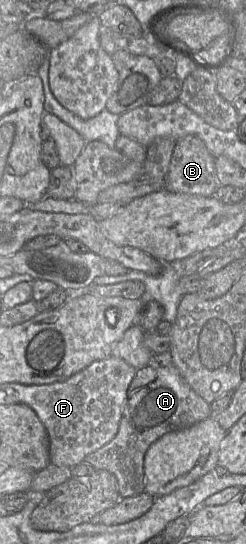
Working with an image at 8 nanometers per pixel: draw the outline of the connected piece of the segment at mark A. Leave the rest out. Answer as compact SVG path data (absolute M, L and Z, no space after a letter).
M172 364L137 370L124 400L119 428L111 441L84 459L96 470L107 470L117 480L122 498L145 492L144 457L152 443L164 434L188 428L211 415L211 407L201 398Z

